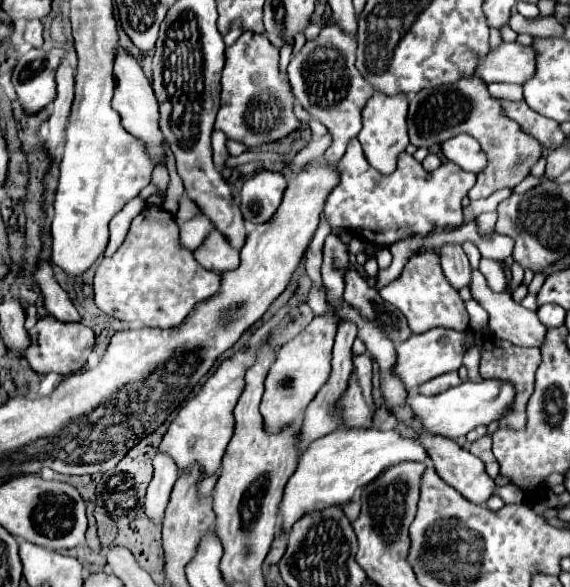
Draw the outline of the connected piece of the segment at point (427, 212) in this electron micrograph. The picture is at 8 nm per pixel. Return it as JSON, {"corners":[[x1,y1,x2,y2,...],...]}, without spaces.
{"corners":[[353,138,337,164,339,184,329,192,325,202,329,224,333,228,349,228,377,246,391,246,415,234,429,234,433,226,459,226,463,220,461,200,475,186,477,174,465,172,453,162,445,162,437,170,425,172,407,152,401,152,397,160,399,166,393,174,379,174,367,162,359,140]]}

